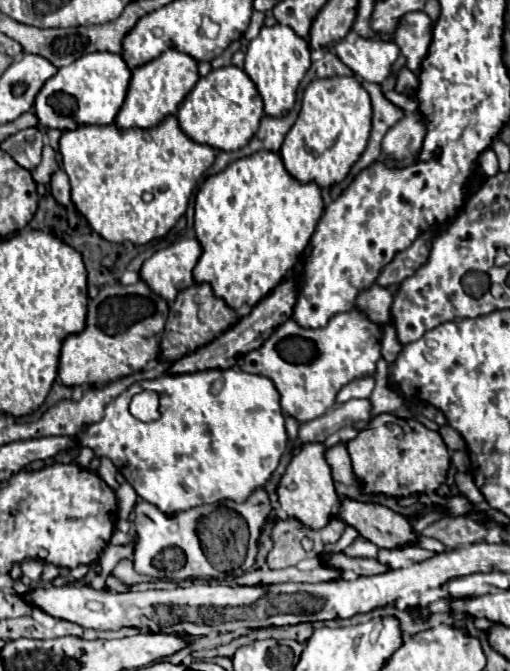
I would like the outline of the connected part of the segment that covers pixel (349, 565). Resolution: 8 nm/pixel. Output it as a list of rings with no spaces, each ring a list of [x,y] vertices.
[[[324,551],[324,553],[318,555],[318,561],[324,567],[338,569],[340,579],[356,579],[360,575],[378,575],[378,573],[388,571],[376,559],[354,559],[354,557],[348,557],[346,553],[328,553],[328,551]]]

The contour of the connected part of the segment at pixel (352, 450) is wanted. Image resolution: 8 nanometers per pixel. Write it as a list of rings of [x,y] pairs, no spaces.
[[[390,413],[374,417],[356,439],[348,441],[348,453],[356,479],[366,493],[384,493],[390,497],[406,497],[410,493],[430,493],[446,481],[450,453],[440,433],[426,429],[412,417],[396,417]]]

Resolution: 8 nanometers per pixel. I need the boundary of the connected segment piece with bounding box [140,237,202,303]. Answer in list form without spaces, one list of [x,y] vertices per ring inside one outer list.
[[[184,237],[182,241],[176,241],[146,259],[140,269],[140,277],[150,285],[150,289],[154,289],[154,293],[172,303],[186,285],[194,283],[192,269],[200,255],[202,247],[198,239]]]

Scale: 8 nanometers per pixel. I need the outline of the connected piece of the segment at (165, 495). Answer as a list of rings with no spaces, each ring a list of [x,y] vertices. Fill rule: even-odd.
[[[210,369],[184,375],[162,375],[152,381],[146,379],[134,383],[126,393],[118,395],[110,403],[102,421],[90,425],[86,433],[78,433],[78,441],[80,445],[90,447],[98,459],[112,459],[116,469],[122,471],[124,479],[134,487],[138,497],[156,505],[162,513],[168,515],[226,499],[244,503],[256,489],[264,487],[288,449],[280,395],[274,383],[268,377],[244,373],[240,369]],[[144,389],[152,389],[160,397],[160,419],[150,423],[138,421],[128,411],[130,399]]]

